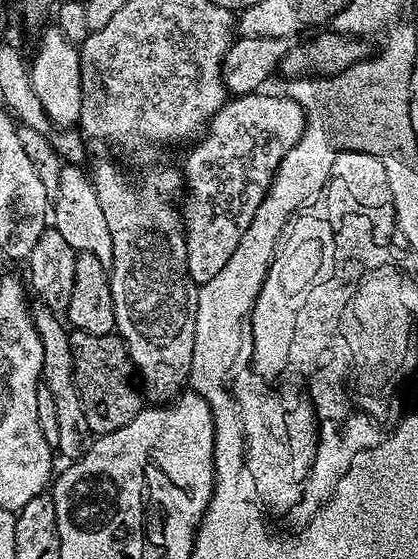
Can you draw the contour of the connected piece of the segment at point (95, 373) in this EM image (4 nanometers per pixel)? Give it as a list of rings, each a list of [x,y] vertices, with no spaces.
[[[72,330],[70,336],[75,384],[92,436],[108,435],[117,429],[125,429],[125,425],[129,425],[129,421],[133,421],[133,417],[137,417],[137,413],[145,406],[126,343],[115,333],[98,335]]]

